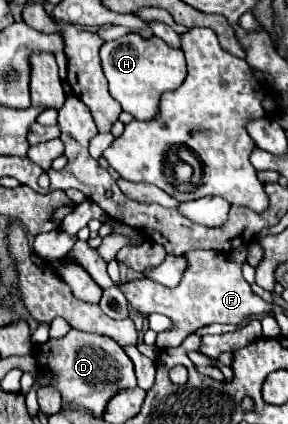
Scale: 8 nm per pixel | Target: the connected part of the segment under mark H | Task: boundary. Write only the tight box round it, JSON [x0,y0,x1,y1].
[101,34,187,120]

